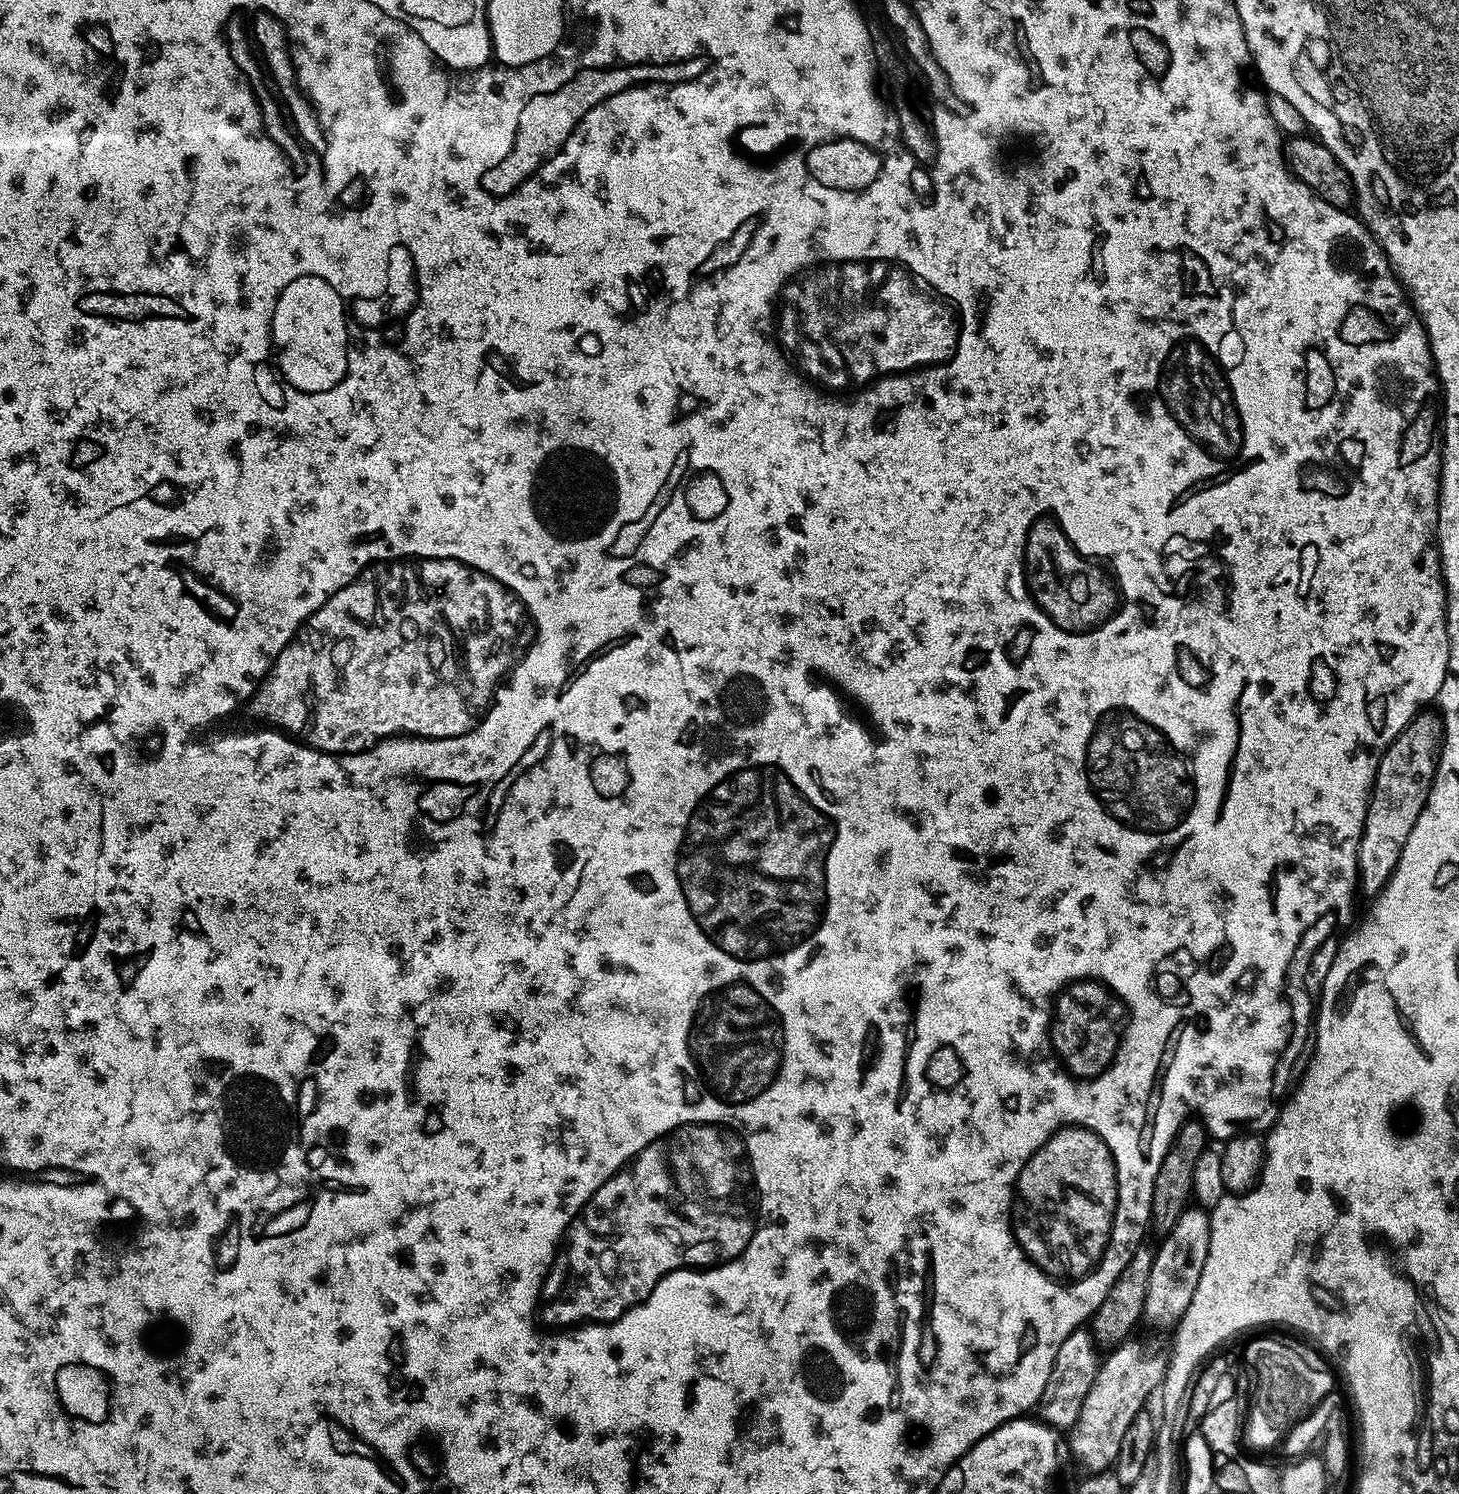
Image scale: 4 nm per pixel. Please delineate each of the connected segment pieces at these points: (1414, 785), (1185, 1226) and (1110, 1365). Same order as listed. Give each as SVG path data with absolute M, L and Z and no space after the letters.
M1430 711L1423 718L1410 722L1398 734L1392 745L1382 754L1376 777L1372 783L1372 795L1368 798L1366 822L1358 846L1358 888L1369 898L1380 895L1386 882L1398 866L1402 846L1418 822L1418 814L1426 806L1426 798L1432 789L1432 779L1436 773L1438 749L1442 743L1442 720L1435 711Z
M1189 1206L1178 1218L1178 1222L1163 1237L1160 1249L1155 1249L1150 1270L1150 1286L1146 1286L1144 1316L1147 1319L1161 1320L1173 1325L1186 1314L1190 1298L1194 1298L1194 1289L1198 1287L1198 1278L1202 1278L1202 1266L1206 1266L1206 1254L1210 1250L1209 1213L1200 1206Z
M1129 1338L1113 1347L1109 1356L1103 1357L1094 1386L1082 1402L1082 1414L1070 1430L1072 1452L1088 1467L1089 1473L1111 1469L1118 1458L1118 1449L1122 1447L1122 1437L1130 1427L1130 1422L1138 1413L1145 1411L1153 1392L1164 1382L1168 1369L1168 1356L1155 1352L1135 1338Z

